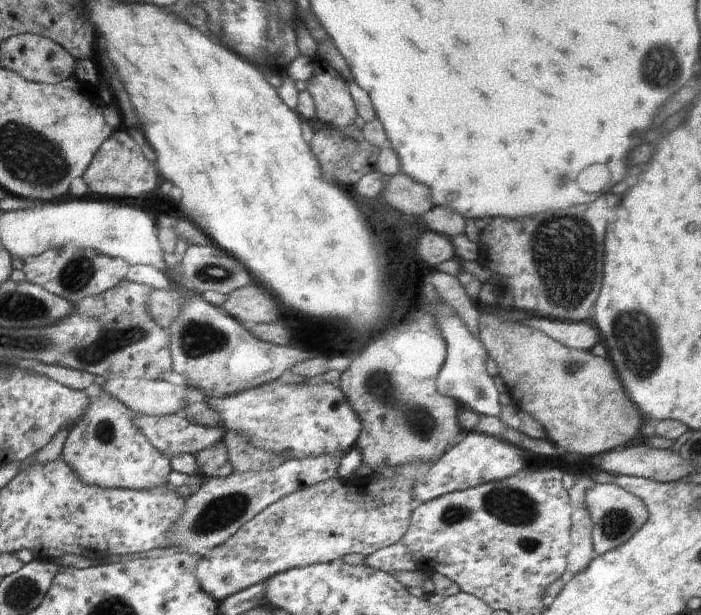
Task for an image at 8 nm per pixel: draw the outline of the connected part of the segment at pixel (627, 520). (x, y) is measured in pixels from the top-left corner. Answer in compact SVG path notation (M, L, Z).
M596 483L594 488L585 492L585 501L595 524L592 534L594 556L629 541L649 517L648 509L641 498L614 483Z

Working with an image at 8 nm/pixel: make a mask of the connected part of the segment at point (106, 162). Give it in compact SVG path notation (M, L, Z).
M116 129L109 137L106 148L102 148L98 156L93 156L94 164L90 164L90 172L86 172L86 176L83 176L86 186L90 189L89 192L93 194L92 198L100 194L102 198L110 200L132 200L158 187L162 180L157 164L146 160L142 149L132 139L128 129Z

